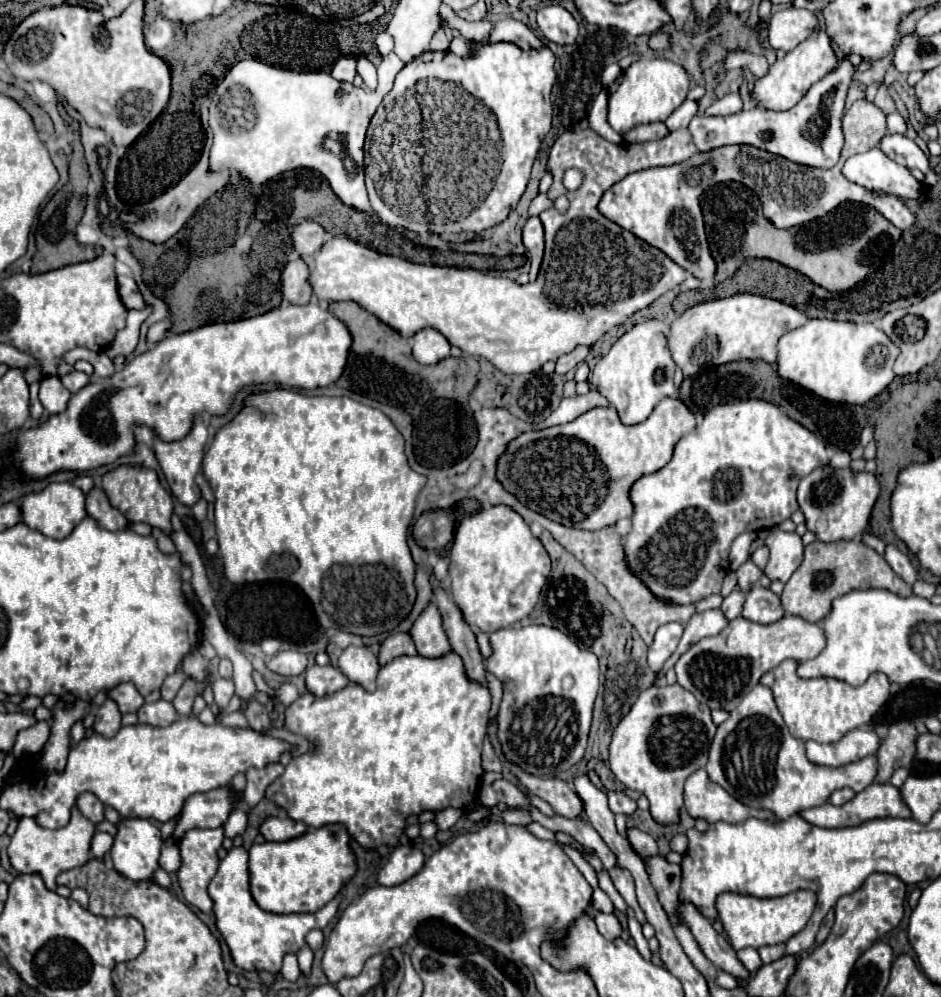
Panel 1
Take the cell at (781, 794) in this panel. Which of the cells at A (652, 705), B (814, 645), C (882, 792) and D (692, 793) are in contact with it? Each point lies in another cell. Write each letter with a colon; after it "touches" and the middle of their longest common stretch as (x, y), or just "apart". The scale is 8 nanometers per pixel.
A: touches (709, 746)
B: touches (743, 698)
C: touches (813, 807)
D: touches (737, 799)

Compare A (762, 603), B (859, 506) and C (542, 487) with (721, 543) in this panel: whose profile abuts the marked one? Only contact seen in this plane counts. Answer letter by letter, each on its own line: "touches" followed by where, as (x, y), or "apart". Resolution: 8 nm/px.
A: apart
B: touches (801, 478)
C: touches (657, 470)

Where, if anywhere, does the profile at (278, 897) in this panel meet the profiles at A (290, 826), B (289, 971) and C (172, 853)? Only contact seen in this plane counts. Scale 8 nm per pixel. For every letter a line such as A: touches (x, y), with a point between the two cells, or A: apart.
A: touches (288, 839)
B: apart
C: apart

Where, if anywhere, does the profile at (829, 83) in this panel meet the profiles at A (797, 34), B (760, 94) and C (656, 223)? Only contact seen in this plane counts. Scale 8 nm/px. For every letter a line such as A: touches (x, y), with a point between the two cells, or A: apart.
A: apart
B: touches (801, 98)
C: touches (786, 157)

